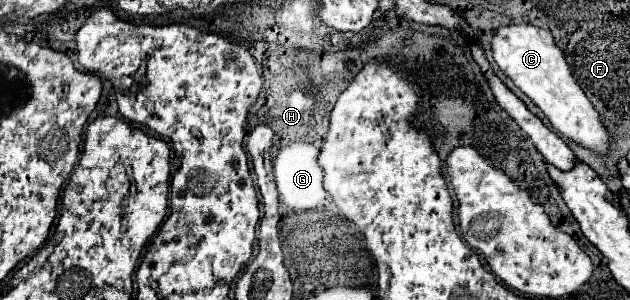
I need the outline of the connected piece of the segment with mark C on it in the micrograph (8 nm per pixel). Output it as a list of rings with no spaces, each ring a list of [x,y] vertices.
[[[511,24],[495,30],[491,40],[493,60],[505,76],[549,118],[549,122],[567,138],[577,144],[605,154],[609,148],[609,132],[601,126],[599,114],[581,90],[581,86],[571,76],[563,52],[555,46],[553,36],[547,30],[535,28],[531,24]]]

